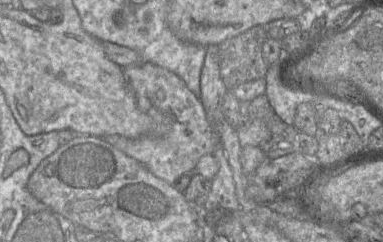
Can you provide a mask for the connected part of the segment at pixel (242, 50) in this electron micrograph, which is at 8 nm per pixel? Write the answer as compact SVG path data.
M256 25L247 31L226 39L219 45L219 70L227 90L252 80L265 78L268 64L263 58L262 46L268 39L266 25Z

